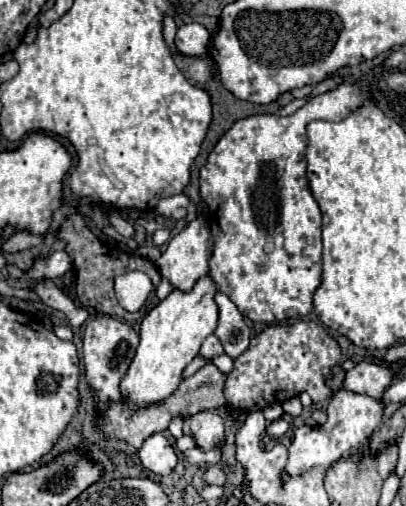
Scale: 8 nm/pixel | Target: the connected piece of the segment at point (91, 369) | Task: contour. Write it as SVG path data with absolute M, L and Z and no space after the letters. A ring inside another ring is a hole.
M99 314L93 320L87 322L85 334L83 334L83 364L85 364L85 376L89 380L89 386L97 390L99 406L103 406L107 400L119 402L119 380L125 376L135 350L137 350L137 332L119 318L109 318L107 314Z

